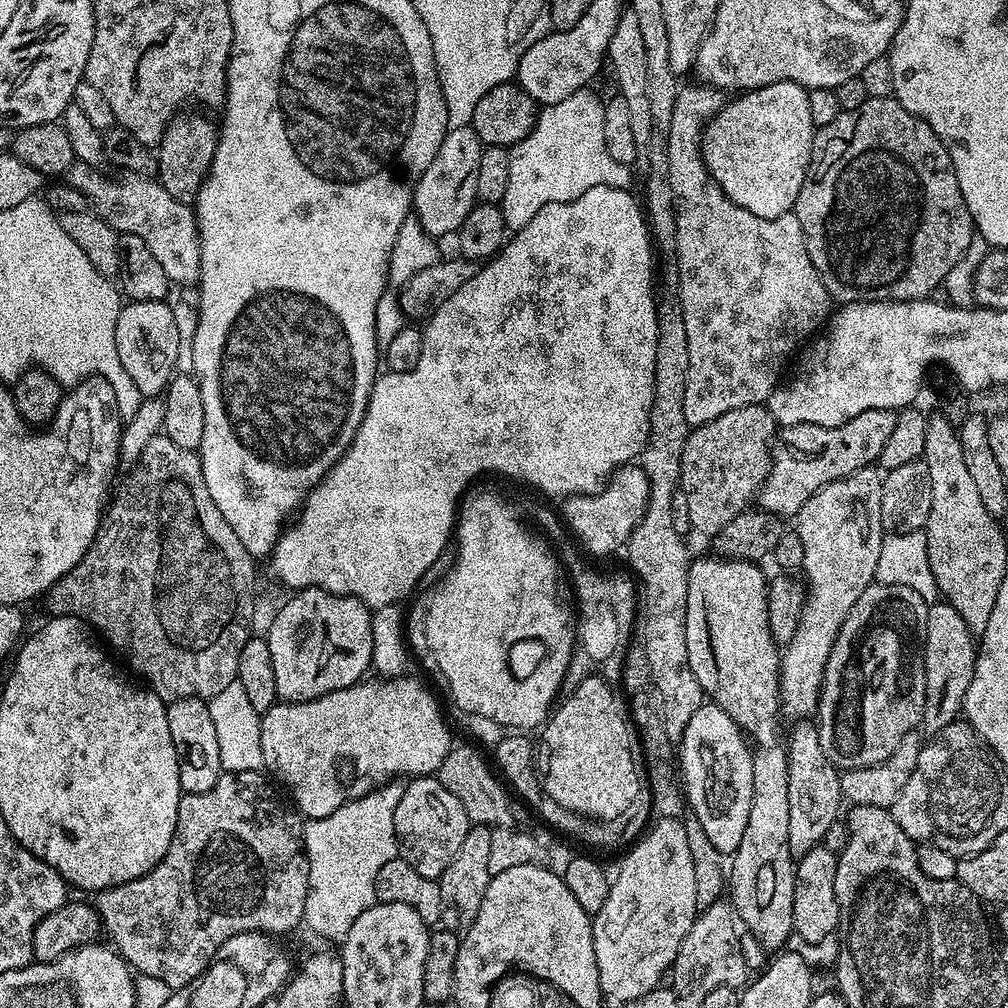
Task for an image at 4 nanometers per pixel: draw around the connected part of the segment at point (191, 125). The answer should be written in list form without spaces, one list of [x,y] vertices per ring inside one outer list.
[[[178,114],[168,124],[167,130],[162,134],[156,152],[156,171],[160,185],[174,198],[178,198],[183,204],[191,205],[195,201],[196,195],[200,193],[202,182],[208,177],[208,167],[212,165],[214,150],[216,149],[216,137],[218,128],[215,123],[211,124],[204,116],[184,116],[188,114]]]

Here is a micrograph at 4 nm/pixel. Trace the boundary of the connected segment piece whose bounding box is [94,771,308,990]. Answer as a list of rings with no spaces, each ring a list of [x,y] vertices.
[[[223,771],[218,782],[214,782],[214,786],[206,794],[183,793],[178,802],[178,822],[174,830],[172,845],[170,850],[166,850],[162,862],[158,862],[158,866],[154,866],[154,870],[142,874],[142,878],[134,878],[125,884],[105,888],[103,892],[95,893],[94,907],[100,916],[103,935],[109,936],[107,939],[110,941],[111,947],[120,953],[129,968],[135,970],[139,975],[158,978],[158,982],[166,982],[169,990],[184,988],[208,969],[209,964],[216,959],[216,952],[222,946],[222,942],[226,942],[226,938],[234,938],[234,934],[242,934],[243,932],[277,934],[276,932],[288,932],[291,928],[301,927],[306,906],[306,894],[308,893],[308,859],[304,849],[305,821],[299,811],[293,810],[287,803],[284,805],[276,797],[271,783],[273,784],[273,781],[263,771]]]

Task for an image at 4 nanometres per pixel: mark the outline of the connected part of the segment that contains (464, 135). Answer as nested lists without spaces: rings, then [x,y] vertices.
[[[471,126],[449,128],[442,138],[442,146],[438,146],[438,154],[434,154],[434,162],[430,162],[430,166],[426,166],[426,170],[420,175],[412,194],[412,207],[415,219],[434,238],[451,237],[459,232],[466,214],[470,214],[470,210],[476,207],[478,158],[482,158],[484,147]]]

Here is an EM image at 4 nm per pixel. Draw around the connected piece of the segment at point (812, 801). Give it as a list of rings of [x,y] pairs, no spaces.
[[[801,719],[792,733],[787,733],[788,773],[790,774],[790,854],[794,858],[805,856],[810,850],[821,847],[830,826],[838,823],[836,816],[844,800],[840,785],[841,769],[829,762],[820,745],[819,727],[811,719]]]

